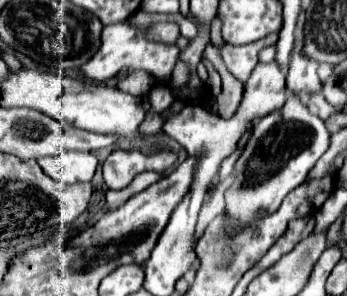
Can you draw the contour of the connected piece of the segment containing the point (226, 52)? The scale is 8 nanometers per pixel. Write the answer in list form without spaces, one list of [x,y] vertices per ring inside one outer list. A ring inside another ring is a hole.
[[[270,34],[268,38],[262,38],[254,44],[248,46],[232,46],[232,44],[222,44],[220,56],[228,68],[228,72],[238,78],[240,82],[246,82],[248,76],[252,74],[252,68],[258,64],[258,52],[266,46],[272,46],[278,42],[278,34]]]

